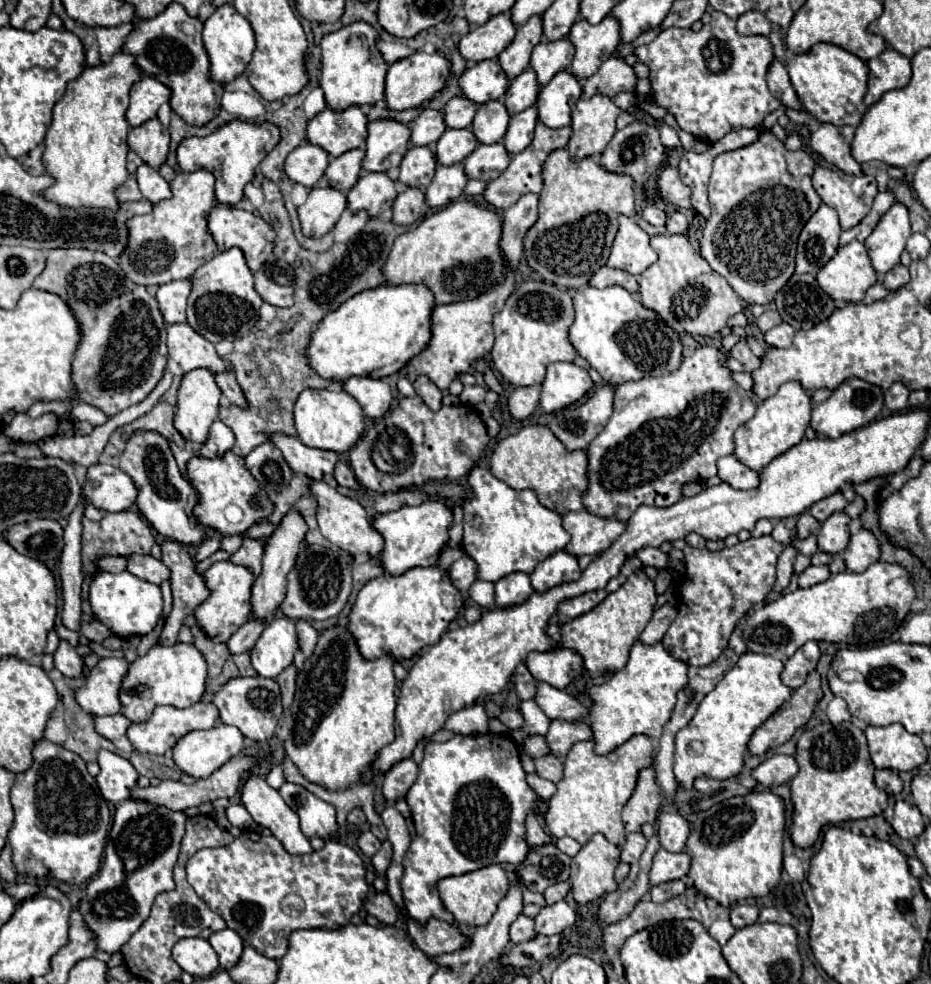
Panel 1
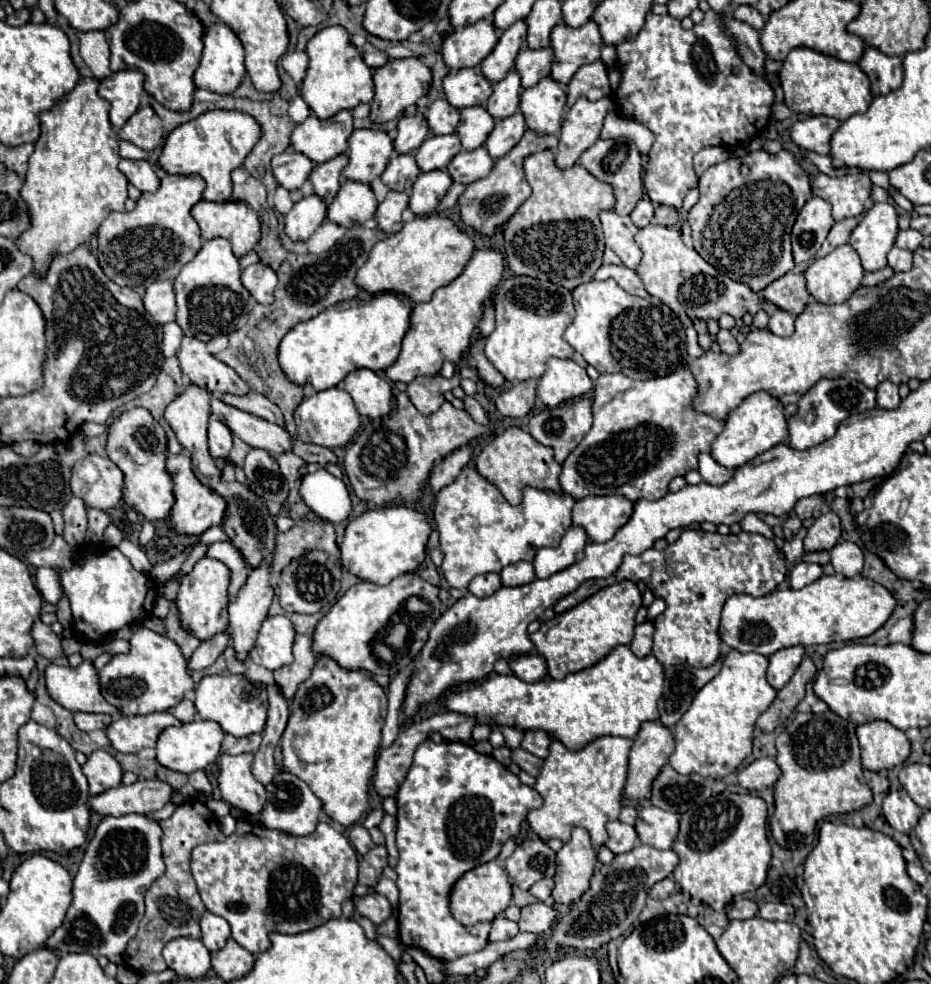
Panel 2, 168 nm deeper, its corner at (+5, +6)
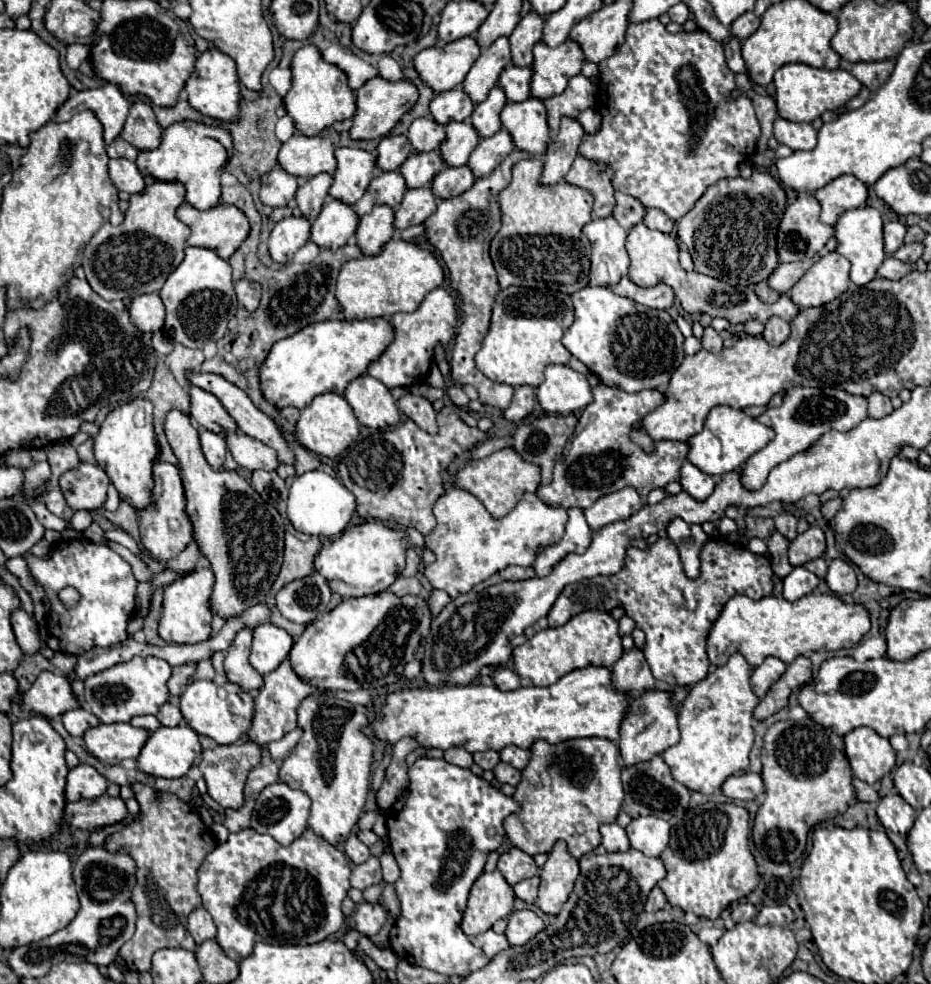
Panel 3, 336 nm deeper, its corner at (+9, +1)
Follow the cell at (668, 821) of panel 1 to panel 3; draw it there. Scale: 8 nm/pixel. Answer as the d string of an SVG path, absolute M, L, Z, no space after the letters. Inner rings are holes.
M648 815L648 817L638 817L632 819L630 825L626 827L630 847L648 855L648 857L660 857L660 853L668 845L670 837L670 825L668 821Z

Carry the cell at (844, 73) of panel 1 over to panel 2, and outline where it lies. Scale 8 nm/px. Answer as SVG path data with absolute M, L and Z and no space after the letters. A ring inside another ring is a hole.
M794 48L782 64L780 78L784 88L784 102L796 114L822 114L844 122L846 118L850 118L850 114L866 110L866 106L870 106L874 98L870 92L868 76L860 70L858 64L826 56L812 48Z

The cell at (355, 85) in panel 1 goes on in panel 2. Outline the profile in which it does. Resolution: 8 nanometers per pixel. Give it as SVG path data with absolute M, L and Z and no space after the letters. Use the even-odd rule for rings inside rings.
M330 26L316 32L306 46L306 54L310 58L310 66L306 78L302 80L300 94L318 118L324 120L340 110L352 110L360 102L372 102L372 68L368 68L368 64L362 58L362 52L352 44L350 34L344 26Z

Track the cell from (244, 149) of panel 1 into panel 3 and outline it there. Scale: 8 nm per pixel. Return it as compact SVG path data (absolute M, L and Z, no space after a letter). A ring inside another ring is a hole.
M196 121L172 123L164 129L162 143L158 149L140 151L136 167L144 177L160 181L178 181L186 187L186 203L196 209L210 209L220 203L220 175L222 167L230 159L230 135L220 127L208 127Z

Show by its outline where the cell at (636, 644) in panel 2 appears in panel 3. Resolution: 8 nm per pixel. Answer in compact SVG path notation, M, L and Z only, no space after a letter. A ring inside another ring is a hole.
M638 649L624 653L610 669L612 689L624 695L638 695L644 689L654 689L656 679L650 675L650 667L646 667L646 659Z

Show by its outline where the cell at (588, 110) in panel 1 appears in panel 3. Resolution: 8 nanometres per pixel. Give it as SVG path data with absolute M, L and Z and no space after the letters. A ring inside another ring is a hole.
M562 119L558 135L550 139L544 155L544 171L540 177L542 185L554 185L564 179L578 155L578 143L582 141L582 135L584 129L576 119Z

